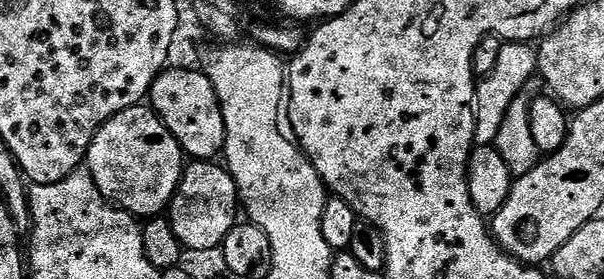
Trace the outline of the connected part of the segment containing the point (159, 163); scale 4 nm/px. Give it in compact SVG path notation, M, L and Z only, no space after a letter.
M136 106L110 116L99 127L87 151L85 166L106 200L136 218L152 218L168 211L183 177L185 153L153 109Z

